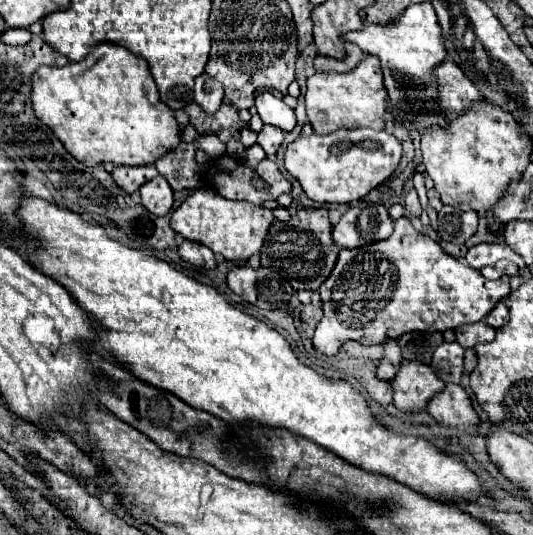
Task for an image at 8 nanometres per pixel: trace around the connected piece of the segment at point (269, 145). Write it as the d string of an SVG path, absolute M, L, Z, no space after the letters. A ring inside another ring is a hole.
M263 126L263 130L257 134L257 144L267 152L269 158L273 158L279 150L279 146L283 144L283 132L279 128L273 126Z

